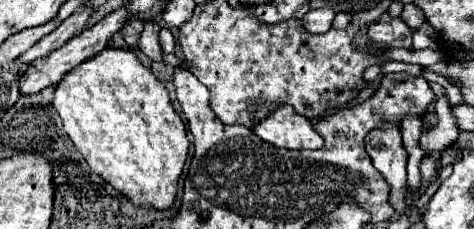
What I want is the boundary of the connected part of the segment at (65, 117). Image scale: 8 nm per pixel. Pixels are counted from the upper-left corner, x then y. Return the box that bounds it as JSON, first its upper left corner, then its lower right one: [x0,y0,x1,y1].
[53,48,189,210]

